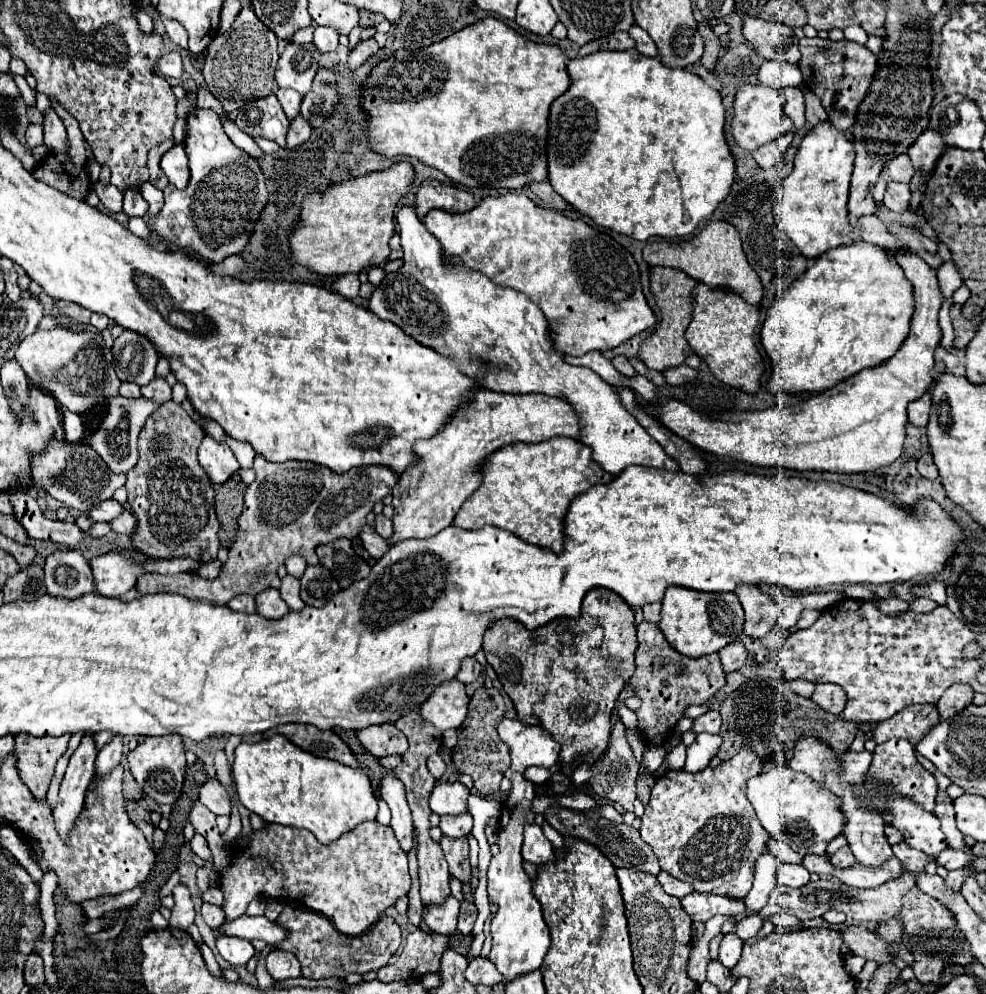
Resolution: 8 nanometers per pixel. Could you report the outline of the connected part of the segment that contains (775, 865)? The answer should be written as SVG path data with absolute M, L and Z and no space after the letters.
M762 852L754 864L754 886L750 894L744 898L748 912L756 912L768 904L770 894L778 888L776 872L780 868L780 860L772 852Z

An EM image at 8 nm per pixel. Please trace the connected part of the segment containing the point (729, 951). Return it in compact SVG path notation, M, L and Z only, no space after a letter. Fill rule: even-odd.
M734 932L724 934L724 938L722 938L722 942L720 942L718 960L720 960L726 968L732 968L732 966L738 962L738 958L740 958L742 946L744 946L744 942L742 942Z

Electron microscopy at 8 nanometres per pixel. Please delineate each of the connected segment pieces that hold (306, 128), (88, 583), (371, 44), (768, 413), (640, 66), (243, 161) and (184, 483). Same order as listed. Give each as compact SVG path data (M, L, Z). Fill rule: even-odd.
M298 116L298 120L294 120L294 122L290 124L288 138L286 138L286 148L296 148L296 146L304 144L304 142L310 138L310 134L312 134L310 124L308 124L302 116Z
M56 550L46 558L46 588L52 596L76 598L94 592L92 570L80 550Z
M370 38L370 40L366 40L366 42L360 42L360 44L350 52L350 56L348 56L348 66L350 66L352 70L356 70L356 68L362 66L368 58L372 58L378 50L380 50L380 48L378 48L378 44L376 44L374 38Z
M910 250L896 254L896 260L914 286L914 316L908 338L886 362L864 368L794 408L772 406L762 412L736 412L710 418L678 400L658 400L658 404L646 404L648 410L690 444L754 466L854 474L892 464L900 458L904 446L904 426L908 422L906 406L920 398L934 382L934 350L942 336L938 310L944 302L934 268L928 268L928 264Z
M602 50L596 54L588 54L584 58L574 58L568 62L568 74L572 84L568 92L554 100L550 110L550 128L548 128L548 182L554 190L578 212L590 216L596 224L612 228L614 232L626 234L636 240L648 240L650 236L662 238L682 238L692 234L702 220L708 220L716 206L730 194L730 188L736 180L736 164L730 152L730 146L724 136L726 126L726 108L722 104L722 96L718 90L710 88L698 74L686 68L668 68L658 58L646 58L632 50Z
M188 92L186 98L194 102L186 118L188 126L184 138L190 160L190 182L186 190L176 190L172 184L164 188L164 208L150 224L158 236L170 244L198 252L206 262L216 264L246 248L256 220L260 220L260 212L264 212L268 204L266 178L260 164L232 144L216 112L200 108L196 104L196 92Z
M164 402L144 424L138 436L138 462L132 472L126 474L128 504L138 518L136 532L132 536L134 546L148 558L178 558L190 556L196 562L216 560L220 542L220 524L214 514L214 488L198 462L198 446L204 438L204 430L188 416L188 412L176 402Z

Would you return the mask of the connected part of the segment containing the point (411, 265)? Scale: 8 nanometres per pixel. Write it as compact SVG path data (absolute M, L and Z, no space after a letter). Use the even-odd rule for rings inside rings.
M400 208L396 220L404 248L404 266L386 274L382 284L374 288L368 298L368 308L374 314L394 322L420 344L432 346L458 362L484 358L484 362L494 364L488 372L484 372L480 364L458 366L466 376L480 380L488 390L510 394L540 392L568 400L582 420L580 442L592 448L592 458L606 472L620 474L630 464L678 470L678 464L666 456L662 446L622 406L610 384L590 368L564 362L562 354L554 348L550 324L534 302L512 288L494 284L482 272L468 268L460 258L446 256L414 208Z

